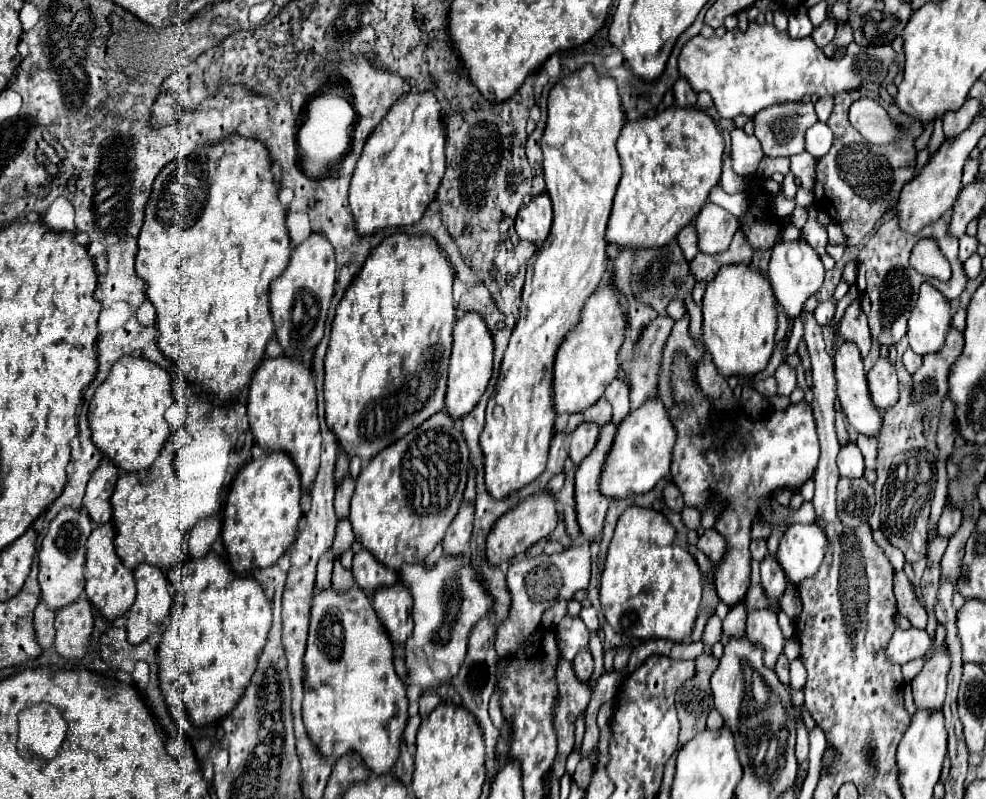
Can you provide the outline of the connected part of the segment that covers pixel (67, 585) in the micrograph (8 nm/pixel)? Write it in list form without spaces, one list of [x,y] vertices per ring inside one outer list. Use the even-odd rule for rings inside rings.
[[[65,508],[57,518],[49,524],[49,534],[43,538],[41,550],[39,550],[39,586],[41,586],[41,600],[51,608],[53,612],[77,602],[83,596],[85,588],[85,550],[87,550],[87,538],[93,532],[93,524],[89,524],[89,516]]]

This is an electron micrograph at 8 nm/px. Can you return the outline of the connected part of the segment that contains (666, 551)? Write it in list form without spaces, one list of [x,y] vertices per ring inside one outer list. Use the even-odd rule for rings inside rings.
[[[629,506],[617,520],[601,572],[601,608],[617,634],[685,642],[691,636],[703,578],[695,558],[675,544],[675,528],[655,508]]]

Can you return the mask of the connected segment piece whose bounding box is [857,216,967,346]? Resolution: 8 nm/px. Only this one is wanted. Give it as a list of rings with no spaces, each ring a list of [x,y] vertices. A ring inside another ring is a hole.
[[[893,216],[889,222],[885,222],[869,240],[867,244],[861,248],[859,258],[857,258],[857,288],[859,288],[859,302],[863,312],[869,318],[869,328],[873,338],[883,344],[883,346],[891,346],[897,344],[905,332],[907,332],[907,320],[909,314],[917,302],[917,294],[919,294],[919,286],[931,278],[921,276],[919,272],[915,272],[913,268],[909,268],[909,256],[913,246],[921,240],[921,238],[933,238],[939,246],[939,250],[945,254],[945,258],[949,260],[949,264],[953,266],[953,276],[947,282],[935,280],[935,288],[947,298],[959,298],[961,292],[965,290],[967,284],[967,276],[963,272],[963,266],[957,262],[957,238],[947,236],[947,224],[943,220],[937,220],[929,226],[925,226],[919,234],[907,234],[899,230],[897,224],[897,216]],[[883,314],[889,314],[893,318],[893,326],[891,328],[883,328],[881,326],[881,318]]]

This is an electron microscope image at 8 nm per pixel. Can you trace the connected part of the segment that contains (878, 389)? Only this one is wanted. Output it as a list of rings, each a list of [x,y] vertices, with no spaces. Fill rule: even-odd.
[[[879,358],[877,364],[867,374],[869,394],[879,412],[887,412],[891,406],[899,402],[899,382],[895,368],[887,362],[887,358]]]

